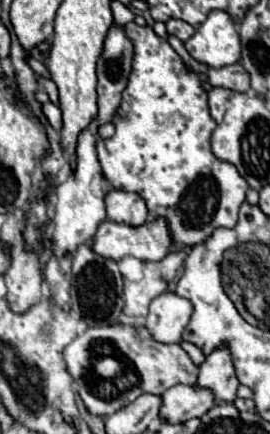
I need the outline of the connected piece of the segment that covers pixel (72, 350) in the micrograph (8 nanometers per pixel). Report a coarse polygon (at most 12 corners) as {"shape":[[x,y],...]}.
{"shape":[[145,326],[89,328],[65,348],[91,414],[195,384],[179,344]]}

